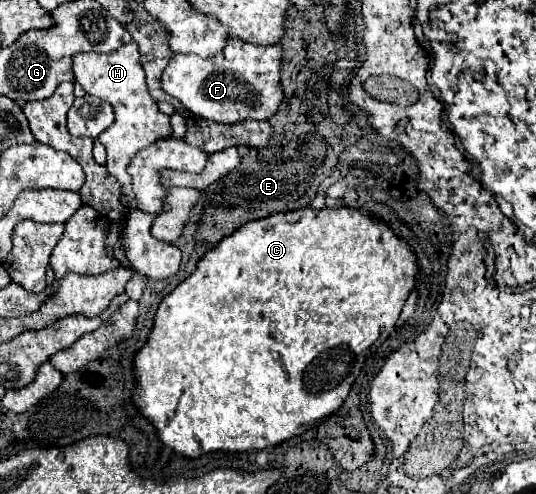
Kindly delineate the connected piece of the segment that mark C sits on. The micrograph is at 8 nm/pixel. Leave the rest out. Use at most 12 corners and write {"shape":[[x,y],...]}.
{"shape":[[252,220],[160,302],[132,404],[184,458],[340,408],[416,256]]}

